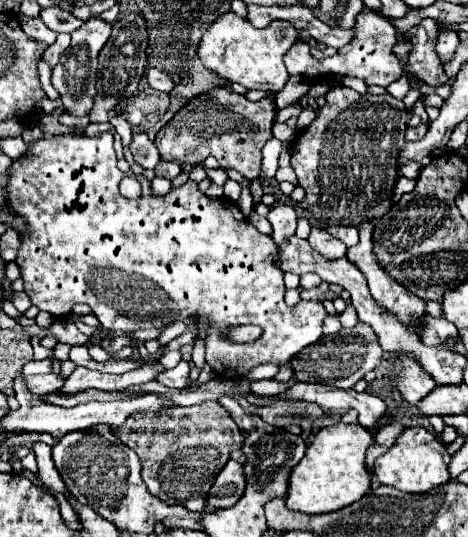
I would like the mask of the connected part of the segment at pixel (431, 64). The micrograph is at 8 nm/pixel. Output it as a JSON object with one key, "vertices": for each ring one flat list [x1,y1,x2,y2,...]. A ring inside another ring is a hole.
{"vertices":[[426,17,422,19,422,23,402,33,404,43,410,45,406,71,412,71,428,85,440,85,448,81,436,55,436,29,438,29,438,23]]}

